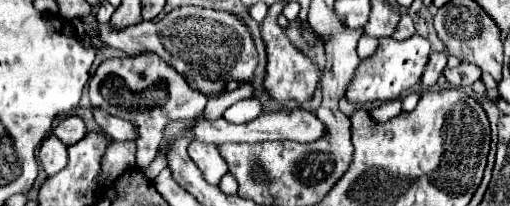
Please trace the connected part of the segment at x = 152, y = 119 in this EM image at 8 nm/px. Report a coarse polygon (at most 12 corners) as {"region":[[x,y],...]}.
{"region":[[158,56],[106,60],[90,106],[136,126],[136,164],[208,102]]}

